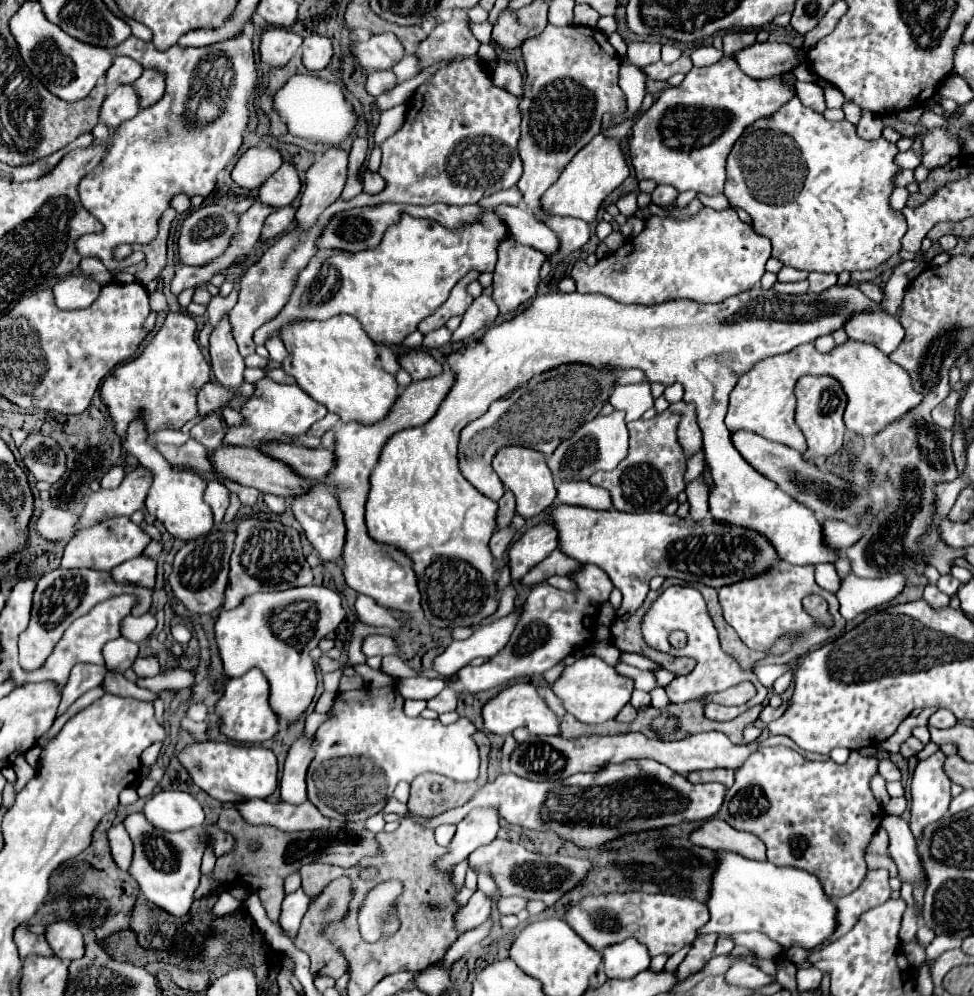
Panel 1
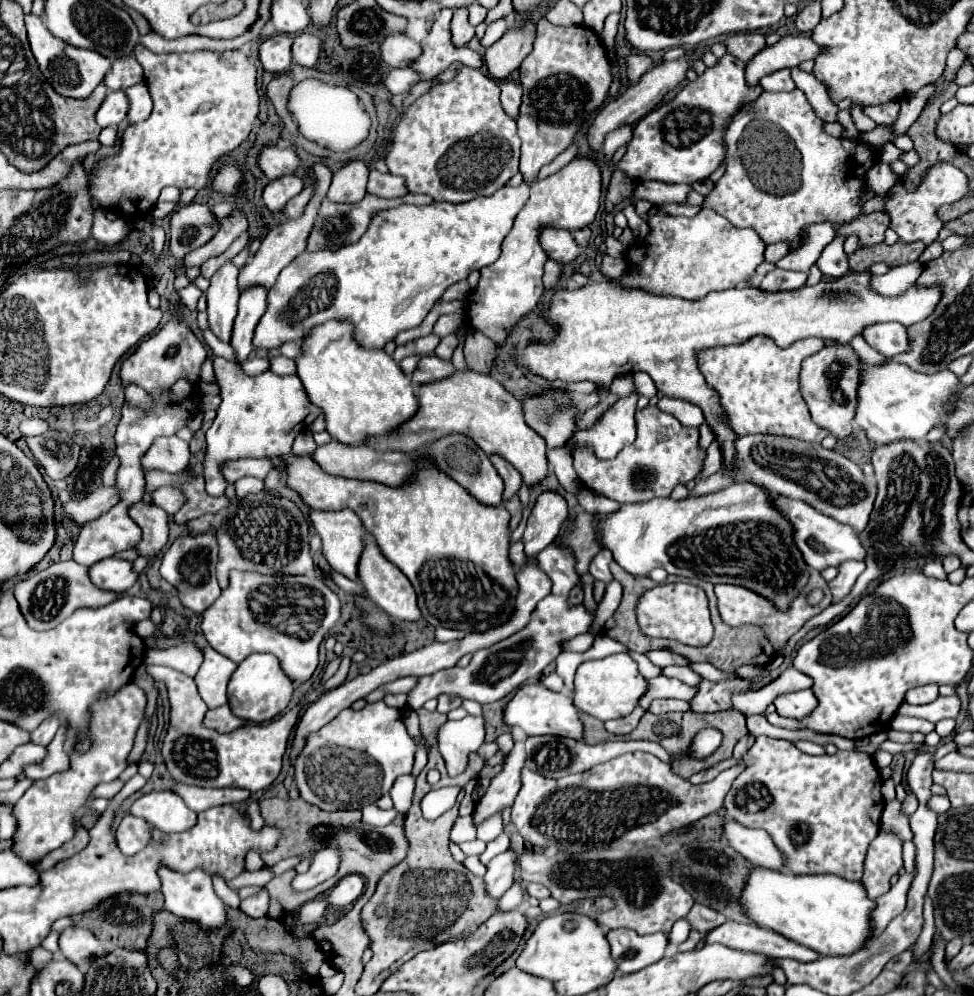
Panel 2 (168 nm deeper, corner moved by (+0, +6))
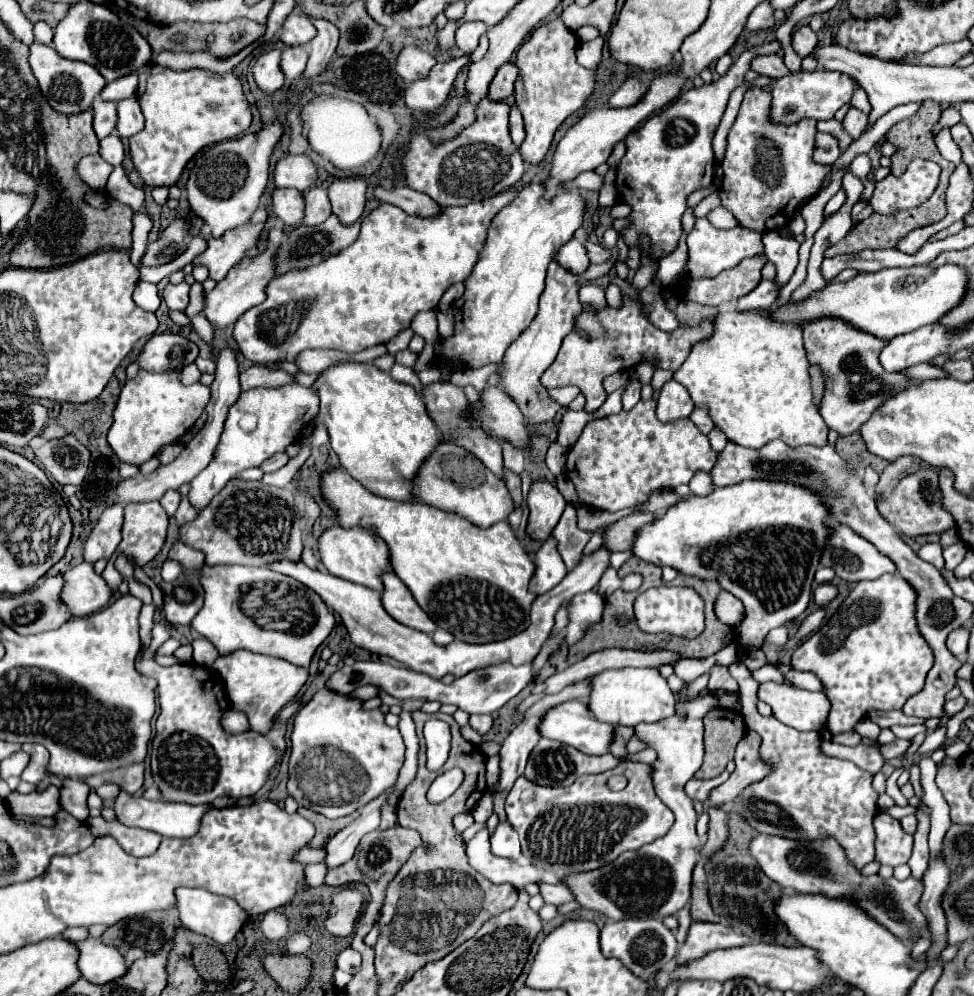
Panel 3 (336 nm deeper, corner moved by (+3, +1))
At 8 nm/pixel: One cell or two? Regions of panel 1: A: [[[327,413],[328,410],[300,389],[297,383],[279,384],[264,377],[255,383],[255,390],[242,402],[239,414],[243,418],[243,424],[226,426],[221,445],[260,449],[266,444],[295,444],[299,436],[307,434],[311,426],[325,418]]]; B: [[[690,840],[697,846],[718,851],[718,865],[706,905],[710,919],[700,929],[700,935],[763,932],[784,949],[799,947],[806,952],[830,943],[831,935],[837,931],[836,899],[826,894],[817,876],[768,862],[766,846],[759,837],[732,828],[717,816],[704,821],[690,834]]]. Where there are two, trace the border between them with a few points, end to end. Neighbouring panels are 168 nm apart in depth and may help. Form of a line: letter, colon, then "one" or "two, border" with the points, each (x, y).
A: one
B: two, border (718, 851), (734, 851), (747, 858), (767, 861)

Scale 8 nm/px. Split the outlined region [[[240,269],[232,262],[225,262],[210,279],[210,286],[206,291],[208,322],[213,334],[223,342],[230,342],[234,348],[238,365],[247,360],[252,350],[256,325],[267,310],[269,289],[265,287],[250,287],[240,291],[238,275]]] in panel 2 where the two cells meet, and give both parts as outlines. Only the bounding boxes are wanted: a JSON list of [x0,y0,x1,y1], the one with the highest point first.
[[206,262,240,342],[231,287,269,365]]

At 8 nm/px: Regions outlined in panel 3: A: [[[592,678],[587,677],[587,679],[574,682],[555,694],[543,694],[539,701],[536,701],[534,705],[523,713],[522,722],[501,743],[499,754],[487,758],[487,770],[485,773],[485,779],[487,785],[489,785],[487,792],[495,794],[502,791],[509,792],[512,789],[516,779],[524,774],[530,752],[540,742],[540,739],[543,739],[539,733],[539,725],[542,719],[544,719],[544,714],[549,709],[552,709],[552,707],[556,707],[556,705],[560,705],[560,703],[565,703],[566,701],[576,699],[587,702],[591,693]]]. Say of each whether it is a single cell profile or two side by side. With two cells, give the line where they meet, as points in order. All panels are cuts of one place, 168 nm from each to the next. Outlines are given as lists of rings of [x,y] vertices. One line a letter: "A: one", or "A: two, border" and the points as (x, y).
A: two, border (499, 754), (499, 779), (496, 784), (489, 788)

